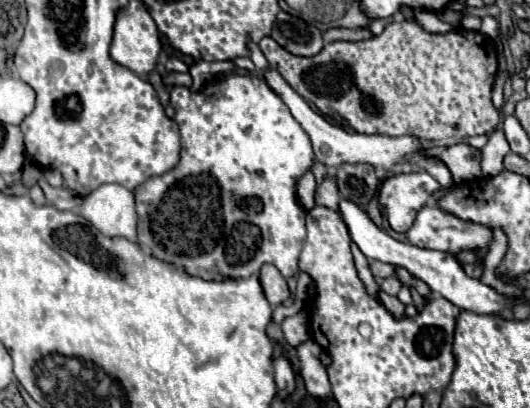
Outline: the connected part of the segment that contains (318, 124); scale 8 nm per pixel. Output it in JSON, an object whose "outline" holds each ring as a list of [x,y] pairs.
{"outline":[[[267,68],[267,70],[263,72],[263,78],[265,78],[267,86],[285,102],[285,106],[291,110],[293,118],[301,124],[301,128],[309,134],[317,162],[321,162],[321,164],[325,164],[325,166],[329,166],[329,168],[335,168],[335,166],[341,166],[341,164],[359,164],[359,162],[365,162],[365,164],[371,164],[371,166],[387,166],[387,168],[391,168],[391,166],[395,166],[395,164],[411,162],[411,164],[417,164],[417,166],[425,168],[441,186],[447,186],[447,184],[453,182],[449,170],[447,170],[441,162],[421,156],[423,142],[419,142],[417,138],[411,138],[411,136],[385,138],[385,136],[377,136],[377,134],[367,136],[367,134],[359,134],[359,132],[347,132],[347,130],[339,128],[339,126],[329,124],[321,114],[317,114],[317,112],[283,80],[283,76],[281,76],[277,70]]]}

